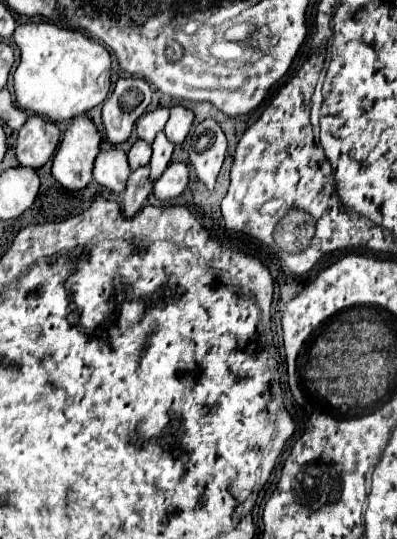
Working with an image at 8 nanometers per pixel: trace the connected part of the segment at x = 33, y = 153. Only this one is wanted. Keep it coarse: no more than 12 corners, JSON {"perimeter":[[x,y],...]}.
{"perimeter":[[33,115],[19,129],[17,159],[39,169],[59,143],[55,123]]}

